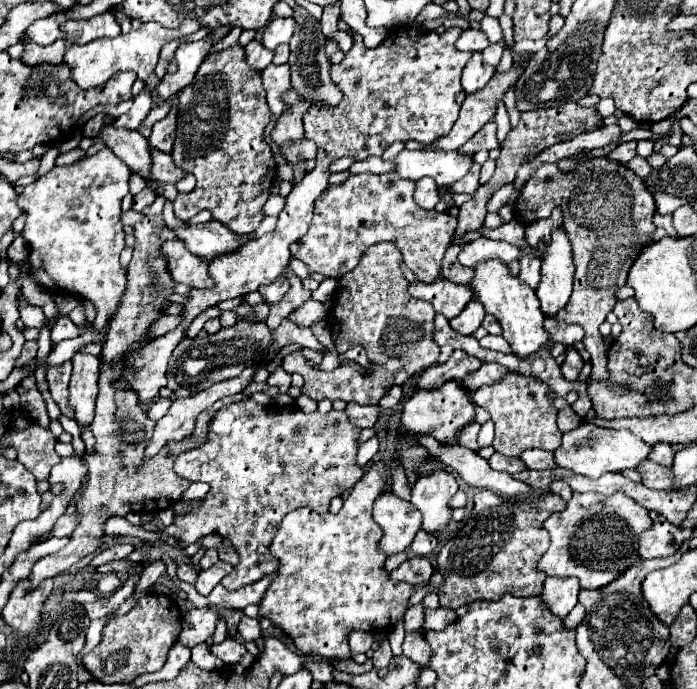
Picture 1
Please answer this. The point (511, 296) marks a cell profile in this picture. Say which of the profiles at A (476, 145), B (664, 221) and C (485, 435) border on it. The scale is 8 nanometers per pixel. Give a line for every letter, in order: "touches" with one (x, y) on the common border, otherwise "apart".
A: apart
B: apart
C: apart

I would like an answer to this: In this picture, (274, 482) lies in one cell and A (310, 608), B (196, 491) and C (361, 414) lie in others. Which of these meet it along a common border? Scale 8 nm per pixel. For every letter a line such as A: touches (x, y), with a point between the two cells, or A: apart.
A: touches (279, 528)
B: touches (207, 490)
C: touches (351, 422)

